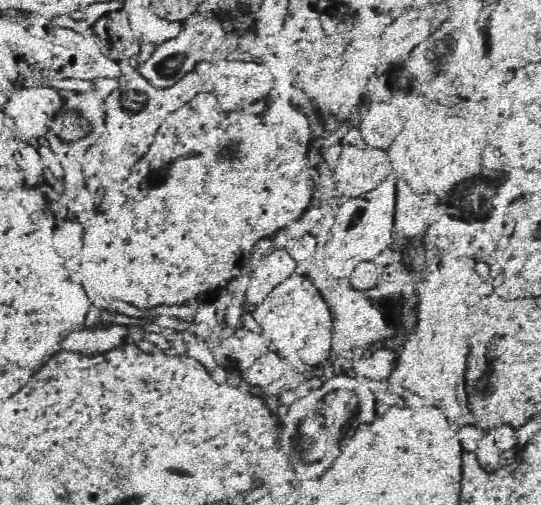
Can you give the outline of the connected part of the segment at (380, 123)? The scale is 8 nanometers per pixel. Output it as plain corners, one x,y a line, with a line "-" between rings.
372,104
372,108
360,124
360,130
368,146
386,150
400,134
402,120
392,112
388,104

